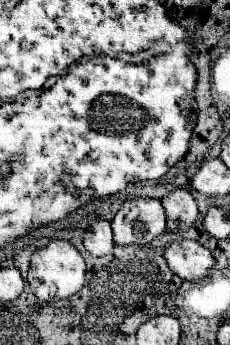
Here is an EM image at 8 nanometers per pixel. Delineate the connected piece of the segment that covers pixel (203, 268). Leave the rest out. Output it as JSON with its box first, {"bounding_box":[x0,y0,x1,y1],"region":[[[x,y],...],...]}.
{"bounding_box":[162,239,214,283],"region":[[[180,239],[172,243],[164,249],[162,255],[168,261],[172,273],[194,283],[206,279],[210,269],[214,267],[214,255],[210,253],[210,249],[192,239]]]}

